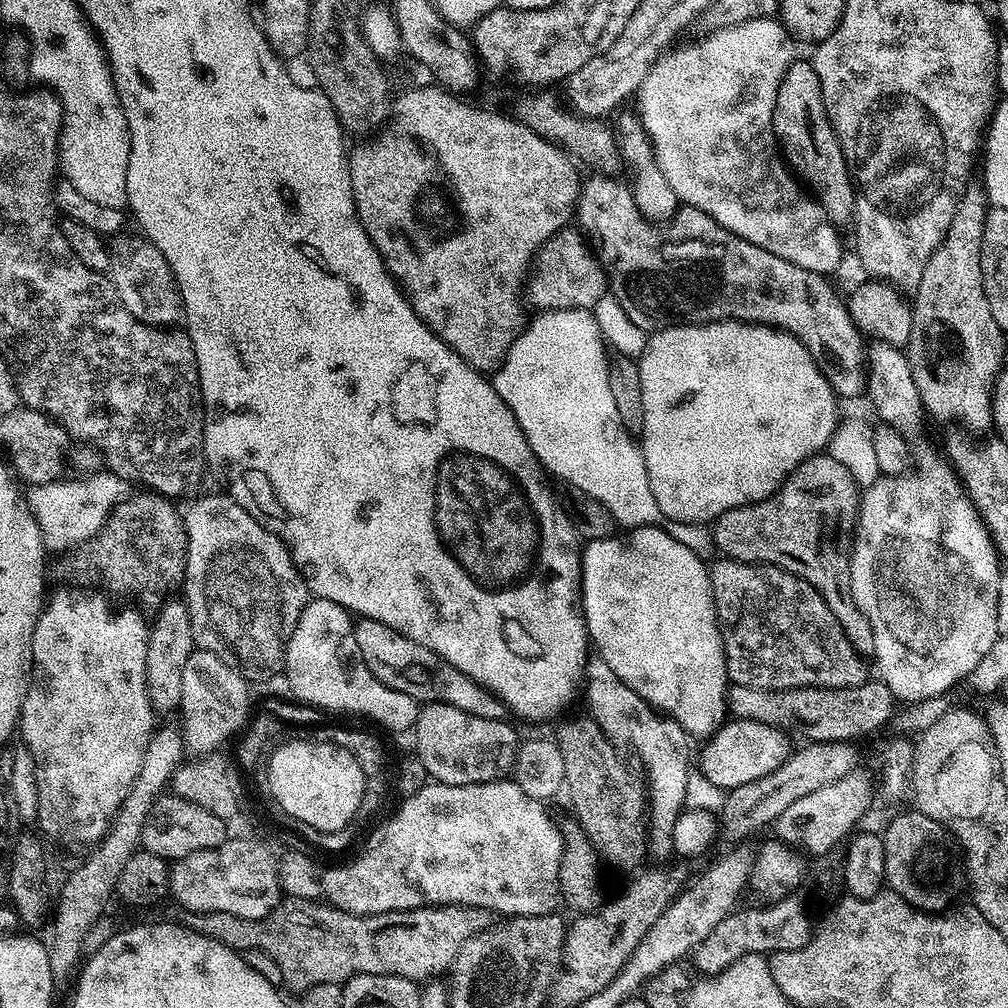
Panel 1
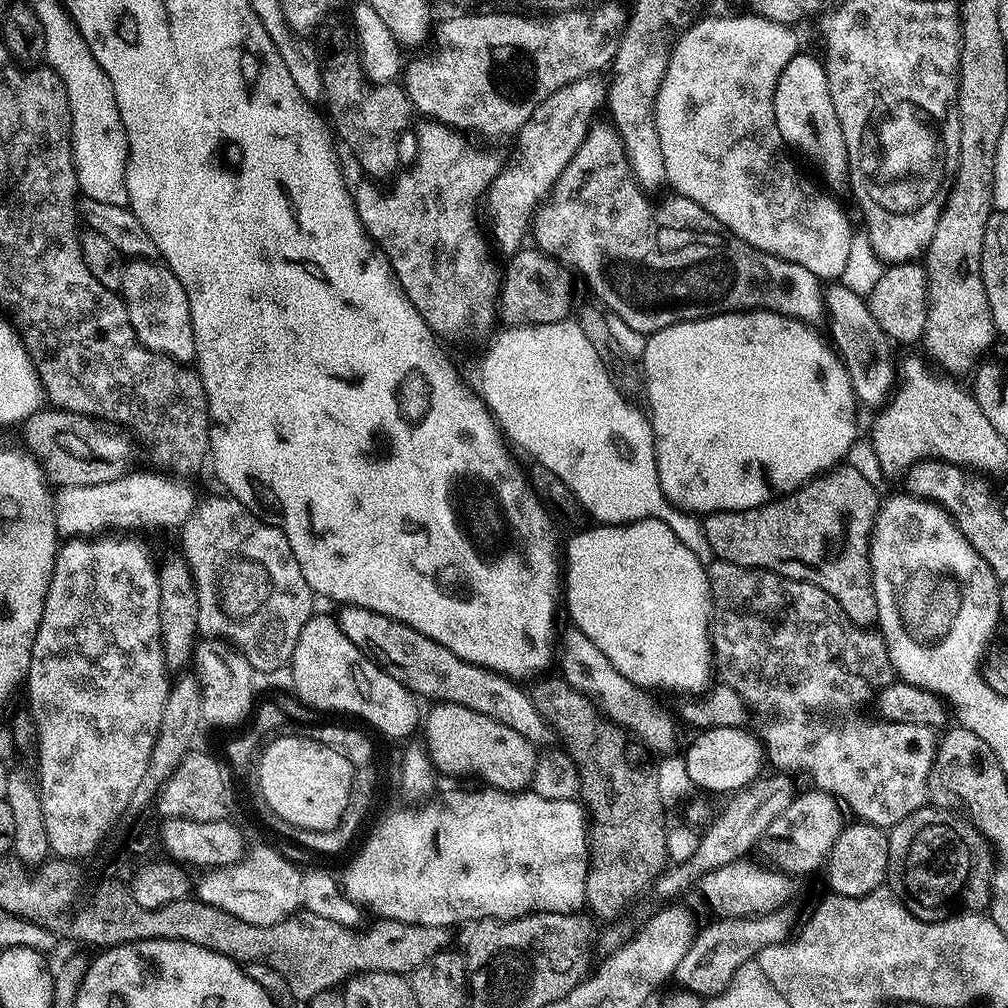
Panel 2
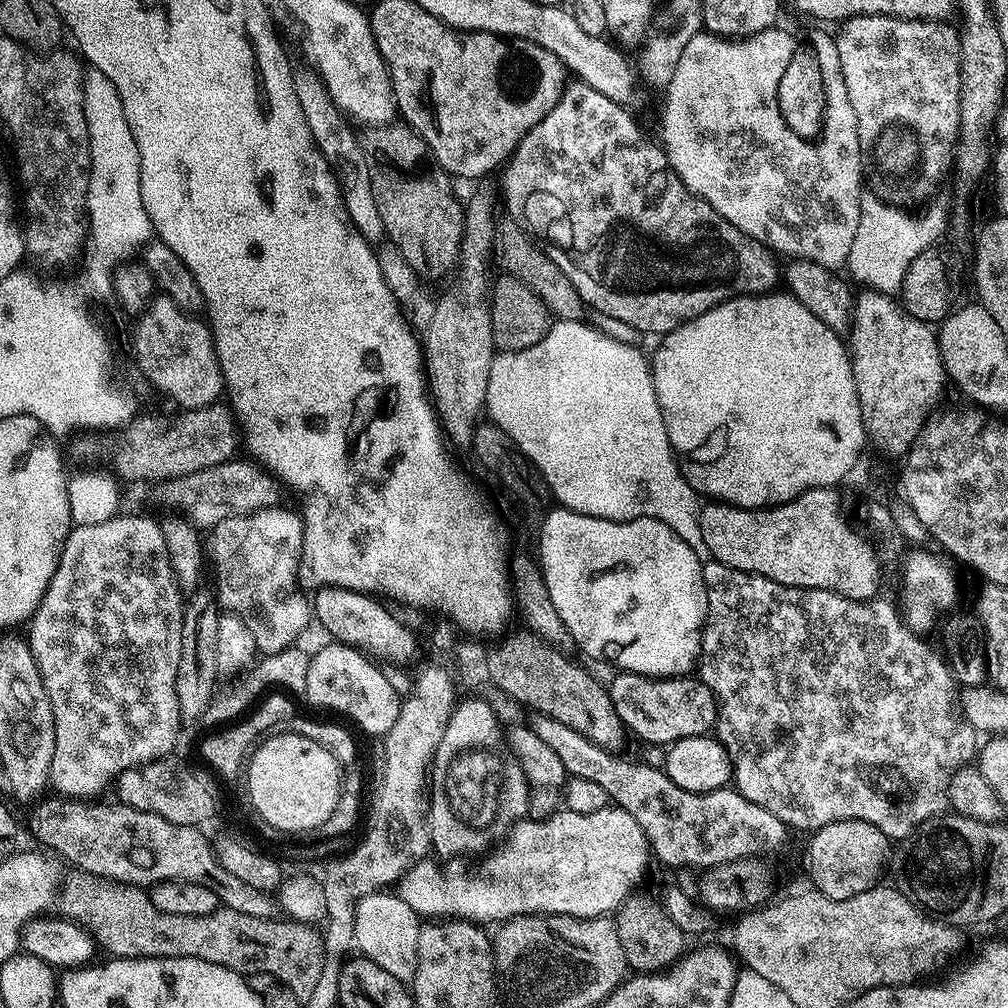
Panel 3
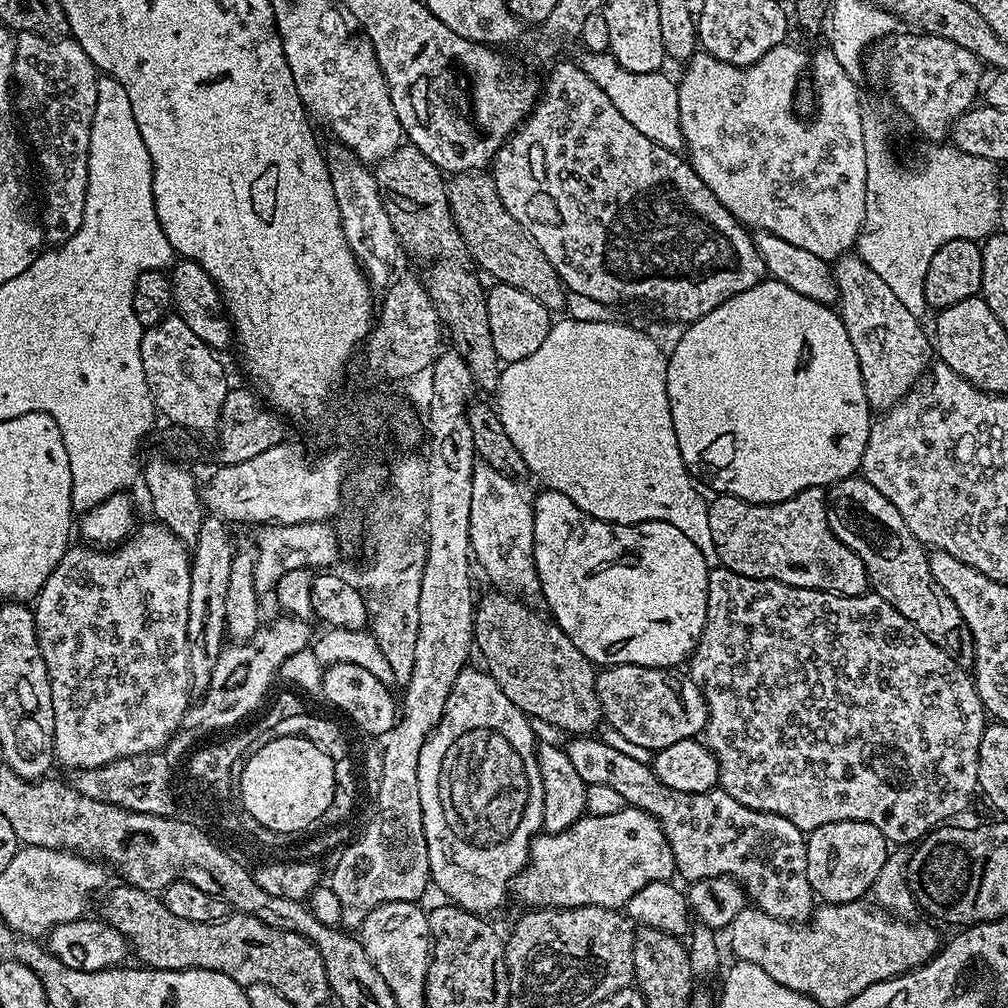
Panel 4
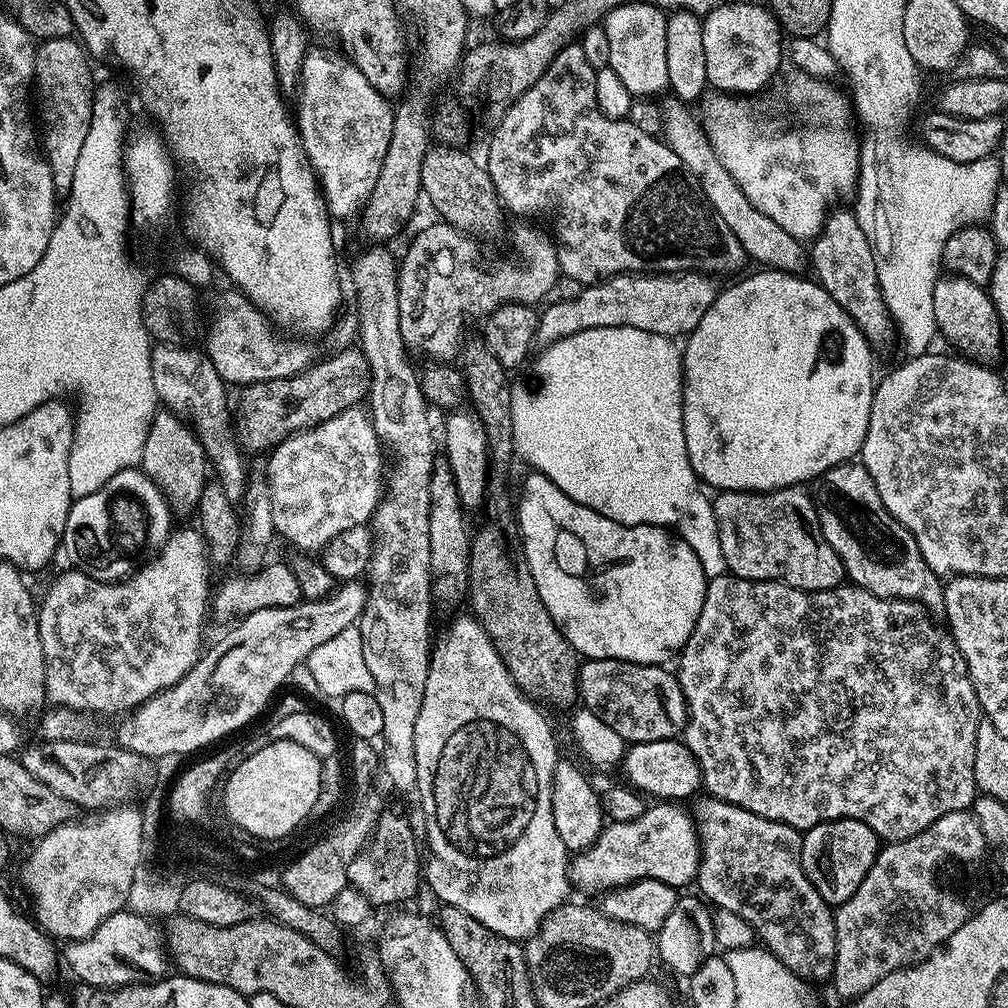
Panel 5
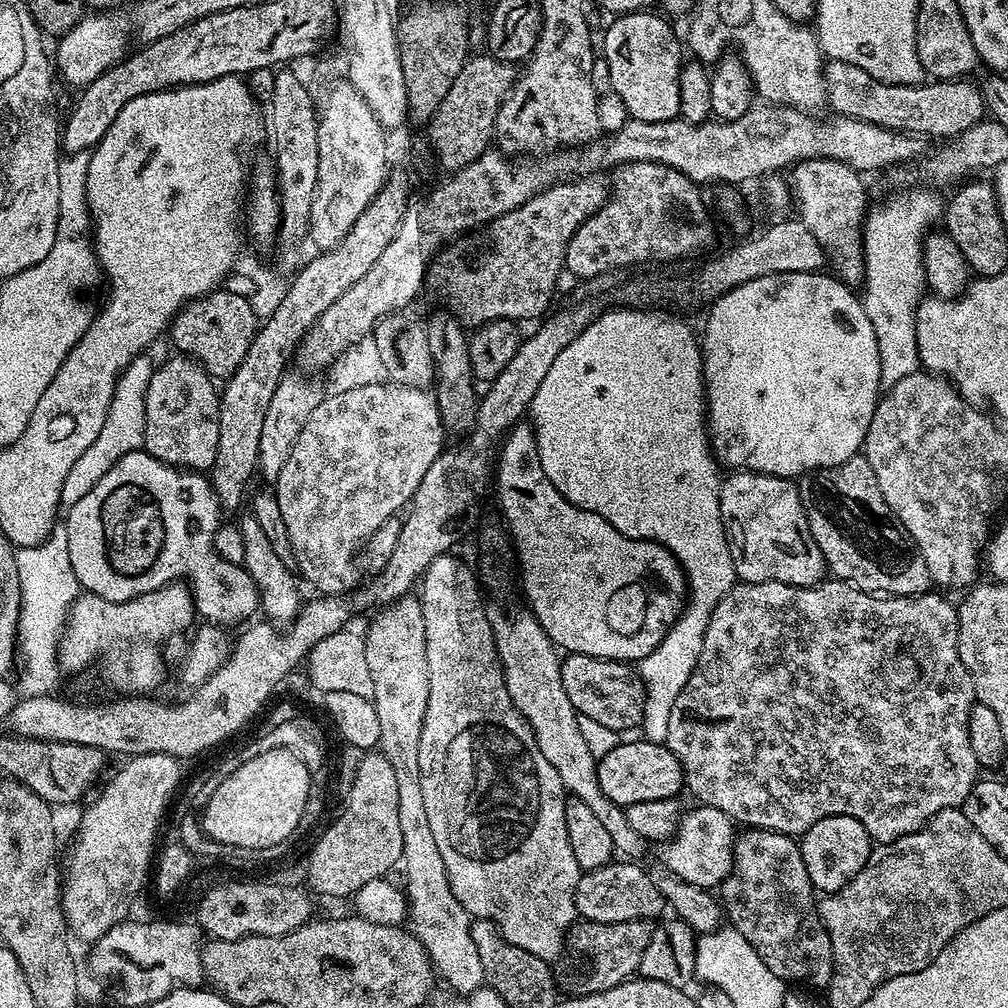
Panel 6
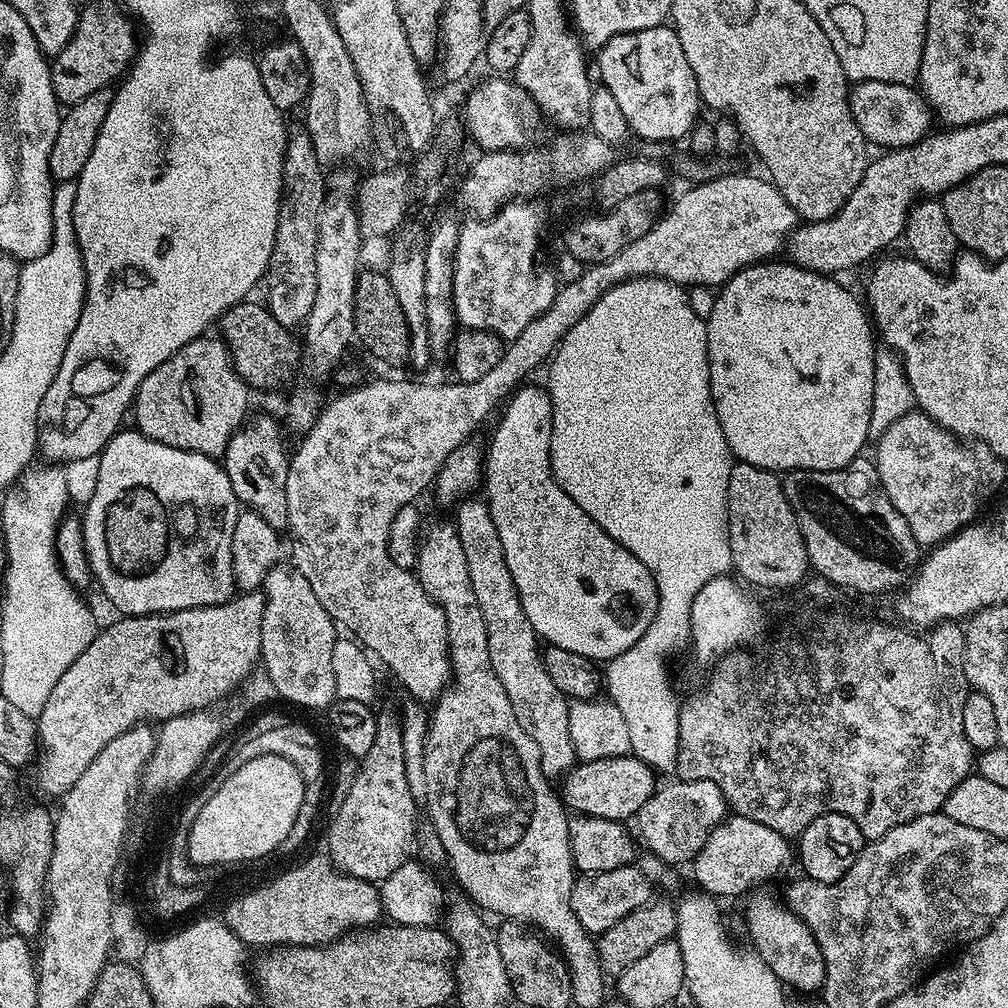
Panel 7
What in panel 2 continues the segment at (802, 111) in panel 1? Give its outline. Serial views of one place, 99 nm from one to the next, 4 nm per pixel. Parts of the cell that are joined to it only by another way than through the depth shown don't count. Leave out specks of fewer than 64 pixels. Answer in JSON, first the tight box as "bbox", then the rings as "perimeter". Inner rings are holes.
{"bbox":[774,50,848,185],"perimeter":[[[804,50],[797,51],[790,62],[786,62],[786,70],[778,78],[778,86],[774,90],[774,118],[778,122],[778,134],[782,134],[785,144],[793,153],[805,156],[826,179],[834,184],[843,185],[848,178],[848,155],[846,154],[846,138],[842,138],[842,126],[838,122],[838,114],[834,114],[834,102],[830,98],[828,70],[823,59],[807,56]]]}

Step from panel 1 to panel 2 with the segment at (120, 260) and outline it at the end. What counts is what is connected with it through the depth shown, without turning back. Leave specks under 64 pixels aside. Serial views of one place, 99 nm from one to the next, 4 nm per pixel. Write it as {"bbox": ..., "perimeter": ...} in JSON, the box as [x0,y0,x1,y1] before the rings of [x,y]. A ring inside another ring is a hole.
{"bbox":[122,260,196,366],"perimeter":[[[132,260],[124,271],[122,299],[128,311],[130,326],[143,348],[185,366],[195,361],[196,346],[194,326],[190,322],[190,302],[186,298],[186,290],[182,290],[182,282],[178,282],[168,267],[146,260]]]}

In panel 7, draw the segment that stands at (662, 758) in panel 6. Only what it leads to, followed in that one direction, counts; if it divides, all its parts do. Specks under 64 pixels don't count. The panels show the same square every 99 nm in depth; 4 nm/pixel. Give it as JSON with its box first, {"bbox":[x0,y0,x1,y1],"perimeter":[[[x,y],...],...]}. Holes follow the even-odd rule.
{"bbox":[562,754,658,822],"perimeter":[[[631,754],[585,760],[577,763],[572,771],[563,777],[562,799],[573,813],[628,822],[656,791],[656,780],[658,776],[652,767]]]}

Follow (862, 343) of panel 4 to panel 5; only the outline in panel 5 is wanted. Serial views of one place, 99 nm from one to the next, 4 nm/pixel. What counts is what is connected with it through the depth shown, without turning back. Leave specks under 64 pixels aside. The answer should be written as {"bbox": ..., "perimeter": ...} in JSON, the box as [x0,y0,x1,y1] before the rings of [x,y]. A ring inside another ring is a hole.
{"bbox":[810,211,894,346],"perimeter":[[[833,211],[829,215],[822,231],[819,232],[815,240],[811,241],[810,268],[816,271],[814,273],[815,279],[826,290],[826,294],[830,294],[830,298],[834,298],[834,302],[838,302],[838,306],[842,306],[842,310],[846,310],[850,314],[850,318],[854,318],[854,322],[862,330],[862,334],[868,339],[869,344],[879,346],[894,336],[892,315],[888,312],[886,302],[882,298],[872,247],[858,222],[855,211]]]}

